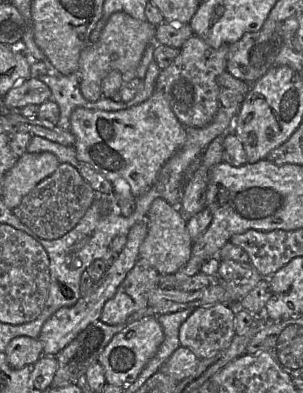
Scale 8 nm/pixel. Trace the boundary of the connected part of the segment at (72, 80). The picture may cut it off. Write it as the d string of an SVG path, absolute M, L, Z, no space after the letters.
M78 71L69 75L63 75L59 72L52 75L40 75L38 79L49 87L52 93L52 100L59 106L60 118L57 127L63 131L70 131L70 116L78 107L119 111L136 106L139 103L138 92L127 102L116 102L106 97L94 102L86 100L80 90Z

